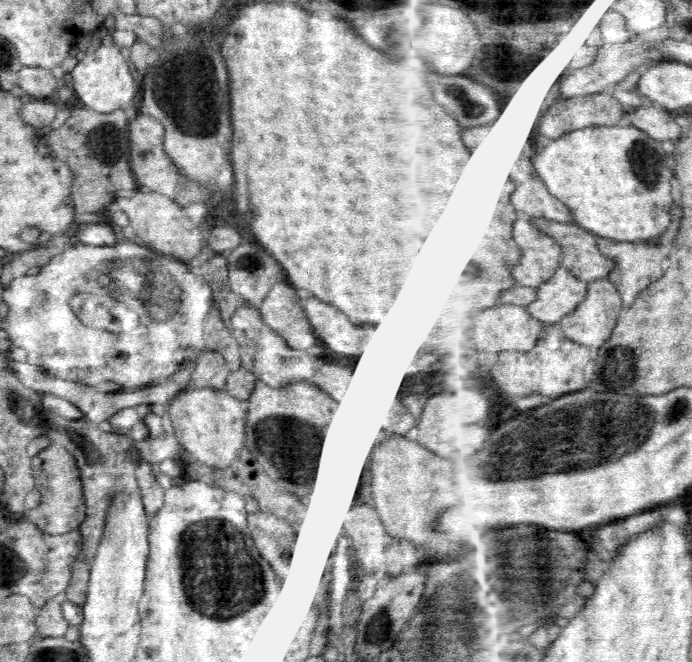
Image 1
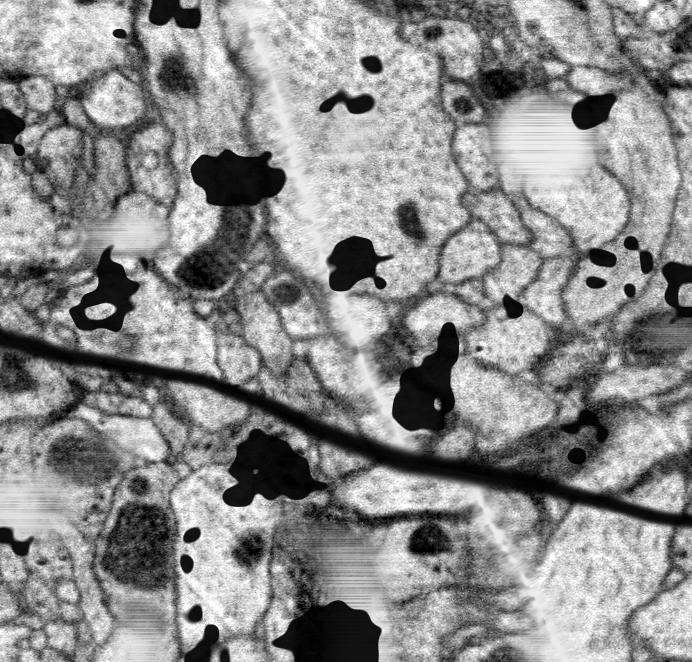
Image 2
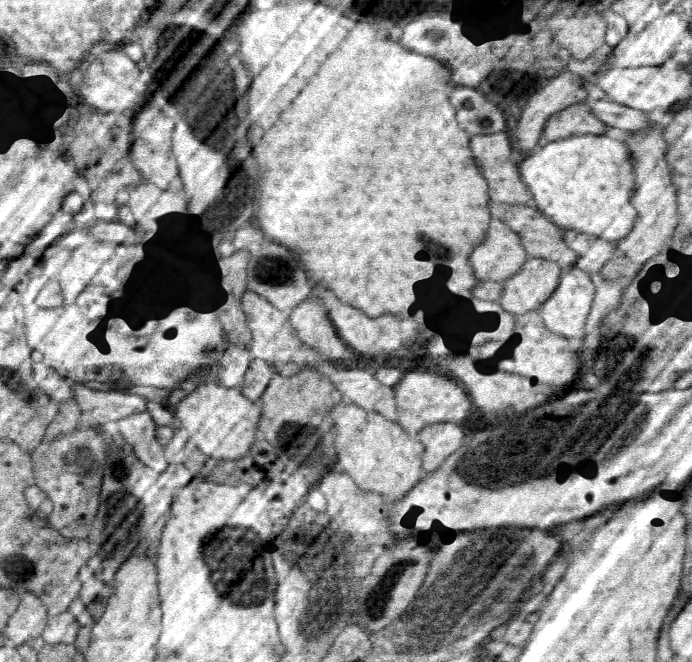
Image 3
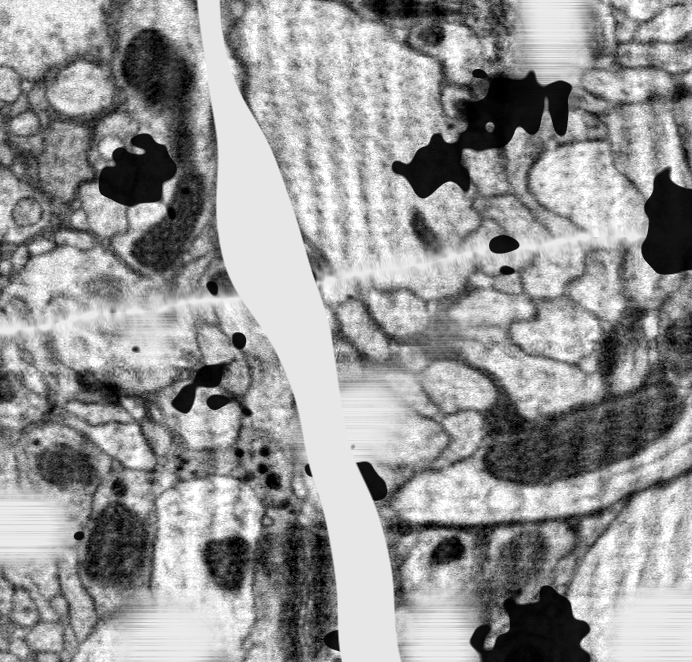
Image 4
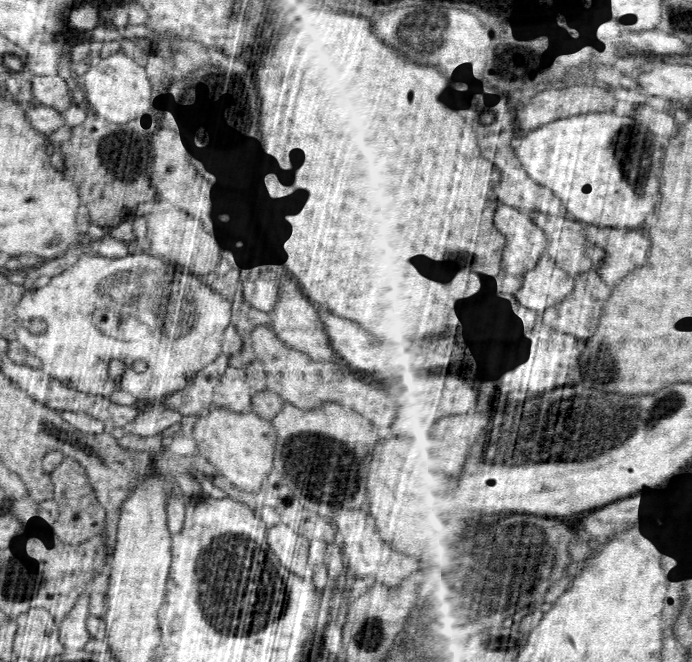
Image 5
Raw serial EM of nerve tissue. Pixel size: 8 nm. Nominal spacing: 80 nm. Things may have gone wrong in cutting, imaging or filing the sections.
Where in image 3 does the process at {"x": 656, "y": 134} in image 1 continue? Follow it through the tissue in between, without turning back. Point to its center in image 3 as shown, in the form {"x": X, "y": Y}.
{"x": 615, "y": 115}

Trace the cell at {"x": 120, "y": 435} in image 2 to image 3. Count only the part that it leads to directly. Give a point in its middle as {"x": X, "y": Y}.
{"x": 140, "y": 430}

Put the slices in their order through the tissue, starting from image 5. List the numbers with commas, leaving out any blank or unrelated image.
5, 1, 3, 4, 2

